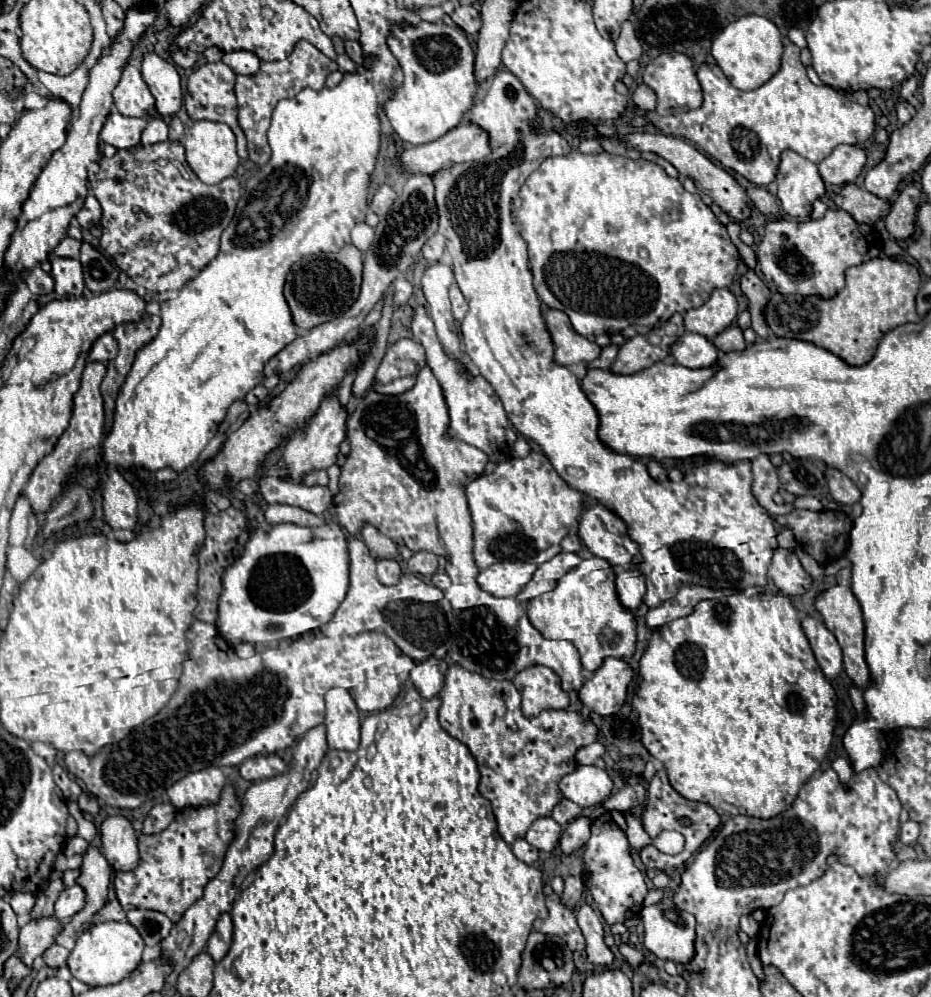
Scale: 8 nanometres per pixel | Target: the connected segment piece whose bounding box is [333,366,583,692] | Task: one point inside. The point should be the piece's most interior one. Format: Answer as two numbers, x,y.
405,475

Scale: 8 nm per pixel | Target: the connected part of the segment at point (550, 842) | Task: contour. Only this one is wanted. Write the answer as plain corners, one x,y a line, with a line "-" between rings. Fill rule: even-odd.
539,818
533,822
533,826
529,828
525,840
535,846
537,850
545,850
551,852
561,836
561,826
553,820
553,818

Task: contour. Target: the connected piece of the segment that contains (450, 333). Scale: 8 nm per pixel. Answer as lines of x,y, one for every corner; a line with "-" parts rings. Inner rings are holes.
441,262
429,266
421,280
425,298
427,298
427,306
429,306
429,316
435,322
435,332
443,346
443,352
451,360
461,362
465,360
465,354
461,350
459,332
457,332
455,320
451,314
451,302
449,302
451,284
453,284
453,270

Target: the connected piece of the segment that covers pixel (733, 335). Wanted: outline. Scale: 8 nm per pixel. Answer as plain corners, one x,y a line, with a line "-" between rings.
733,324
729,326
725,332
721,332
713,344
721,350
721,352
737,352
737,350
745,350
747,344
743,340
743,332

